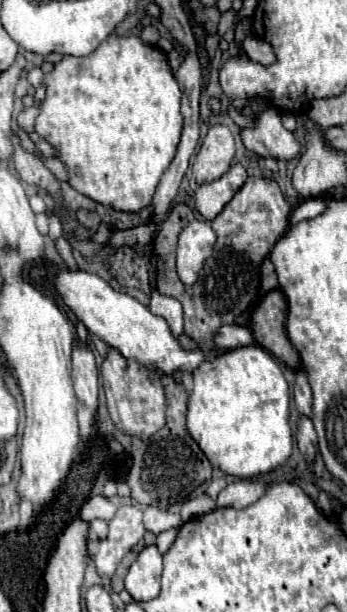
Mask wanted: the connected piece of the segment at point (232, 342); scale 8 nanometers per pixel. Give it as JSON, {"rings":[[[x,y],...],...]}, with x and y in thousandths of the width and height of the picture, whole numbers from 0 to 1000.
{"rings":[[[643,531],[620,551],[620,570],[654,574],[735,560],[729,544],[700,531]]]}

